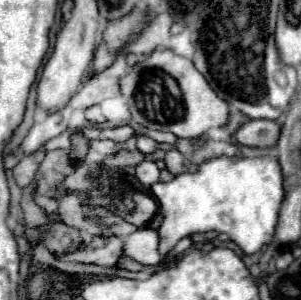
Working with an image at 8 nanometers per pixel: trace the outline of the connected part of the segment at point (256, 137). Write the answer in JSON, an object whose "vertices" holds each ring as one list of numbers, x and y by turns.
{"vertices":[[247,120,233,134,233,140,241,146,253,148,273,148,279,138,281,126,273,120]]}

